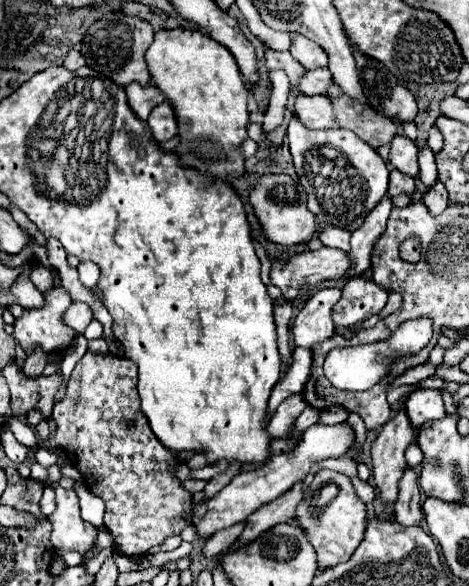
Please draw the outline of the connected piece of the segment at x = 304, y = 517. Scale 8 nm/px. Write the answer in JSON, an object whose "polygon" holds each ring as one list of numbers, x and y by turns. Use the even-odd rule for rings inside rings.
{"polygon":[[321,469,315,473,311,487,305,489,303,503,299,505,297,523,299,523,299,527,303,527,307,531,311,545,315,547,315,551,319,555,319,569,343,563,353,555,353,551,359,547,359,543,363,541,363,535,365,535,365,517,367,517,367,507,357,497,355,487,347,475,329,471,329,469],[327,485,335,485,337,495,333,499,329,499,329,503,321,503,321,491]]}

